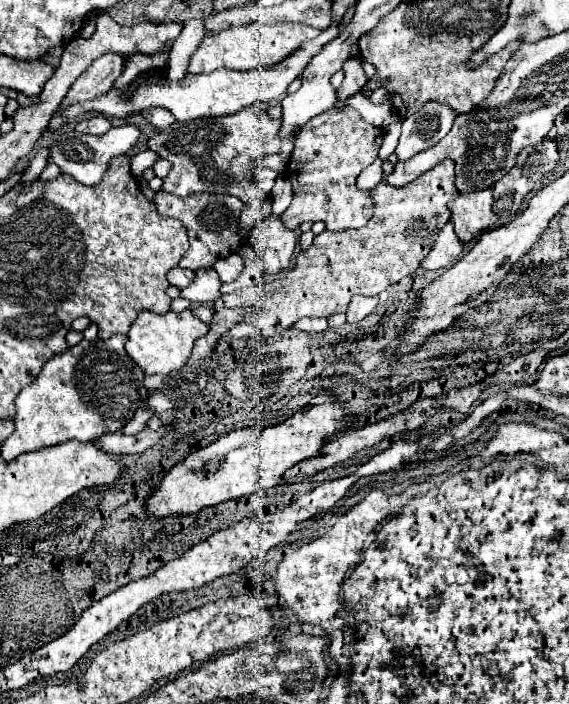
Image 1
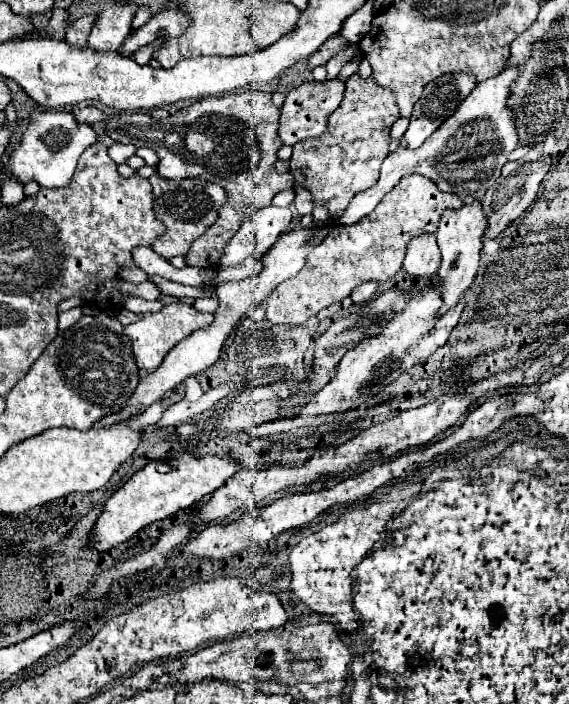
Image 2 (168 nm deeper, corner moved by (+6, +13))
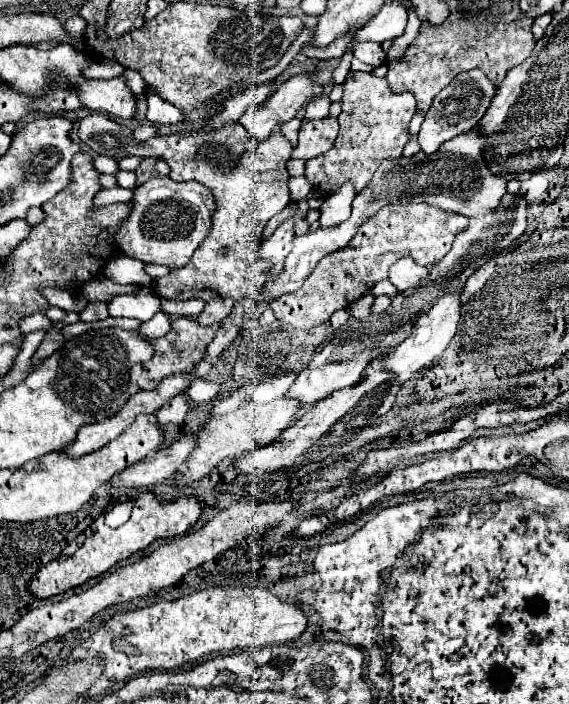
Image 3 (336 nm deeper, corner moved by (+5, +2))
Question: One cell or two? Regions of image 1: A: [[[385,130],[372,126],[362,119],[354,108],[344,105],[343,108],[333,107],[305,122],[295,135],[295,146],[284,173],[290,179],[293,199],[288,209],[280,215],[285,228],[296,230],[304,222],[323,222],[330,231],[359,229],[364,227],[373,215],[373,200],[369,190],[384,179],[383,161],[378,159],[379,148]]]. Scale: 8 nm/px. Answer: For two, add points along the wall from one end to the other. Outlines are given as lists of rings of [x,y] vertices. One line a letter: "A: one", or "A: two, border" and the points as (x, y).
A: two, border (377, 159), (368, 165), (354, 181), (358, 188), (368, 191)

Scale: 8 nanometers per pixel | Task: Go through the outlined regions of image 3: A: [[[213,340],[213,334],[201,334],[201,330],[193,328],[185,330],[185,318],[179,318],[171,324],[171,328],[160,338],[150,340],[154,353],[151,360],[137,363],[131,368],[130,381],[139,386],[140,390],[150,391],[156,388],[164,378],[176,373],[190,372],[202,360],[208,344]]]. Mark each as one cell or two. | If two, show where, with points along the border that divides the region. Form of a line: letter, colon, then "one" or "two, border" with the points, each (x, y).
A: one

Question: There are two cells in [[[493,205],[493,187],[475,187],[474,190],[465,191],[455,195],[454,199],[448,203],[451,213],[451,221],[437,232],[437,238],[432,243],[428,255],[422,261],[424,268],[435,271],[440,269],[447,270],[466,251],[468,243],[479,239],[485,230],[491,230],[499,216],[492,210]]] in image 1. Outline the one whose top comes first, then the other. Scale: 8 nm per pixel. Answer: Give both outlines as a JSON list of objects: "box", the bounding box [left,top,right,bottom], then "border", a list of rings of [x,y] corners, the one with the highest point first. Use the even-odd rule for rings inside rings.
[{"box":[448,187,499,244],"border":[[[475,187],[455,195],[448,203],[451,222],[456,235],[465,244],[479,239],[485,230],[491,230],[499,216],[492,210],[493,187]]]},{"box":[422,221,467,271],"border":[[[449,221],[440,232],[437,232],[437,238],[433,241],[422,265],[431,271],[447,270],[463,255],[466,247],[467,245],[456,235],[454,223]]]}]

